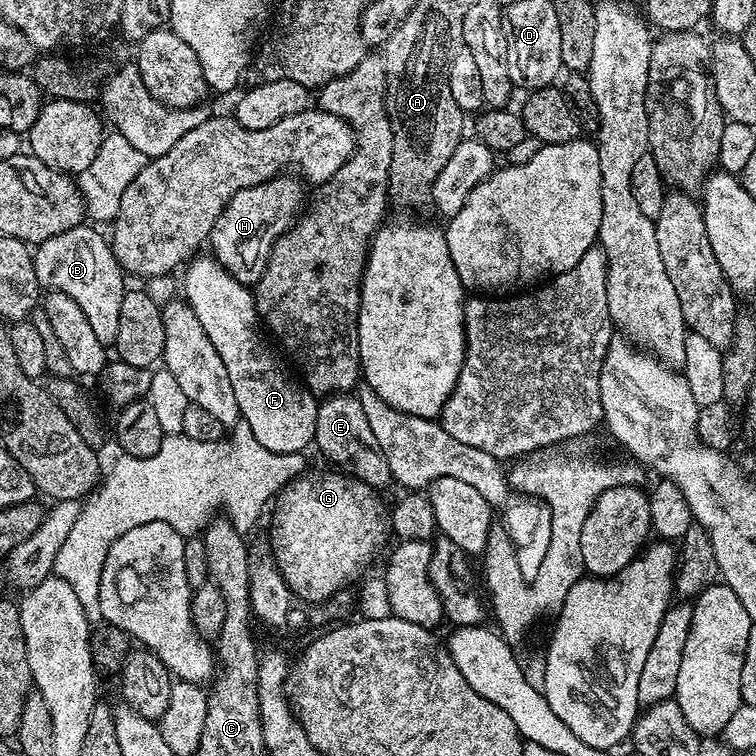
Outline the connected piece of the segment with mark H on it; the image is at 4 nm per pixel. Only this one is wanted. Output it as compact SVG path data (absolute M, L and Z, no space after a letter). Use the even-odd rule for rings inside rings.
M292 174L273 176L271 180L258 186L238 190L238 194L230 198L222 214L218 214L218 222L214 222L212 227L210 252L238 283L249 286L258 283L266 270L268 256L276 240L284 235L290 219L301 215L300 203L304 200L304 188L299 184L301 181L293 176Z

